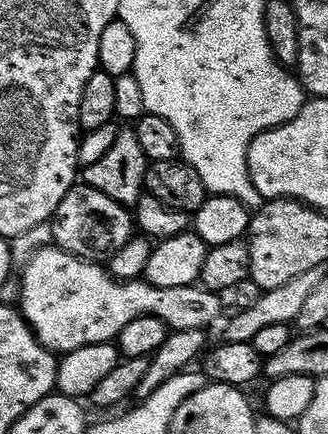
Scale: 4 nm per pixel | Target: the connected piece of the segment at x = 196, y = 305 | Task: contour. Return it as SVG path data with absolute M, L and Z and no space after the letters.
M49 244L29 255L23 263L20 274L20 315L28 321L36 338L53 352L63 352L82 348L82 344L98 344L116 339L118 332L130 324L130 320L138 320L138 316L158 316L167 324L169 331L174 330L204 330L220 314L221 295L204 286L193 284L182 287L152 286L145 280L122 282L112 277L101 263L88 262L84 258L74 256L63 250L61 246Z

